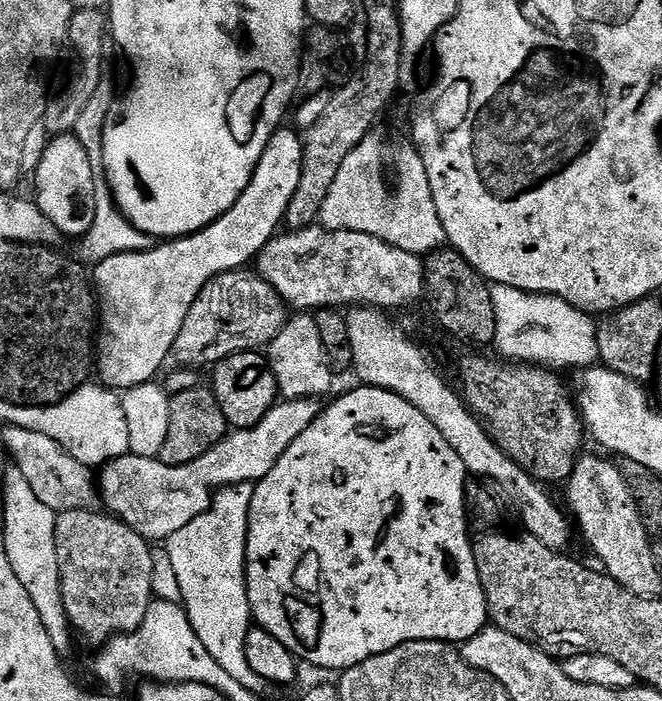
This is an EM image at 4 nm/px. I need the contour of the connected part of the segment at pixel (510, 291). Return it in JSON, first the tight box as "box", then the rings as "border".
{"box":[491,284,599,370],"border":[[[492,284],[491,289],[496,315],[494,348],[501,352],[499,355],[505,361],[537,364],[556,370],[564,370],[560,369],[564,367],[582,370],[599,361],[599,327],[589,313],[570,306],[564,299],[544,293],[523,292],[501,284]]]}

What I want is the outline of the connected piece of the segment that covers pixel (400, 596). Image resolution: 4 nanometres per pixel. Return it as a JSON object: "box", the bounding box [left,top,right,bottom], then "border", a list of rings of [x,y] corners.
{"box":[245,386,489,674],"border":[[[359,386],[353,392],[340,396],[332,405],[321,411],[318,419],[294,441],[294,446],[278,458],[278,466],[266,474],[256,485],[249,508],[248,545],[245,548],[247,560],[247,582],[249,606],[253,621],[265,628],[282,646],[286,646],[301,661],[316,668],[329,668],[339,674],[345,668],[353,668],[366,658],[386,654],[411,640],[442,640],[463,642],[474,638],[489,623],[488,603],[478,578],[478,566],[472,553],[473,541],[468,541],[468,520],[464,499],[466,469],[462,458],[438,434],[438,426],[422,414],[406,398],[390,390]]]}

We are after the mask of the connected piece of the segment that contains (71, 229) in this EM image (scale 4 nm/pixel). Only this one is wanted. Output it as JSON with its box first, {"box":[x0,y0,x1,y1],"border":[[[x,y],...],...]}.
{"box":[34,134,98,238],"border":[[[75,134],[53,135],[45,146],[41,164],[34,173],[34,203],[40,207],[42,214],[46,214],[46,218],[50,218],[50,222],[54,222],[54,226],[58,226],[65,237],[83,238],[94,226],[94,202],[98,185],[87,150],[86,144]]]}

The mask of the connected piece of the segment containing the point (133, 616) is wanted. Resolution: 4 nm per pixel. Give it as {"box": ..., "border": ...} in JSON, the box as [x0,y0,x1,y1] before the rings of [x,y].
{"box":[56,508,153,646],"border":[[[83,508],[59,513],[56,517],[56,549],[60,567],[60,593],[64,612],[75,635],[89,640],[95,646],[103,646],[113,636],[124,636],[134,631],[146,618],[146,610],[152,605],[151,571],[153,545],[142,539],[130,526],[104,510]]]}

